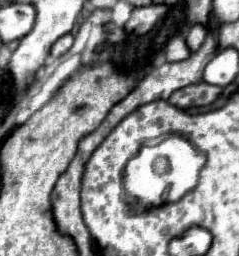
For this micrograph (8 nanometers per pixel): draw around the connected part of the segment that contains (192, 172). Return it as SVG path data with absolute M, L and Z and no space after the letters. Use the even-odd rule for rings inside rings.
M171 134L157 146L143 146L139 150L139 154L127 162L127 166L125 166L125 192L127 192L127 196L133 198L137 208L151 208L151 206L163 204L163 194L167 194L165 202L177 202L179 198L183 198L189 190L193 190L197 186L199 172L205 166L205 160L207 160L205 154L197 152L185 138ZM159 156L167 158L167 162L169 162L169 172L165 172L165 174L157 174L151 166L153 160Z

